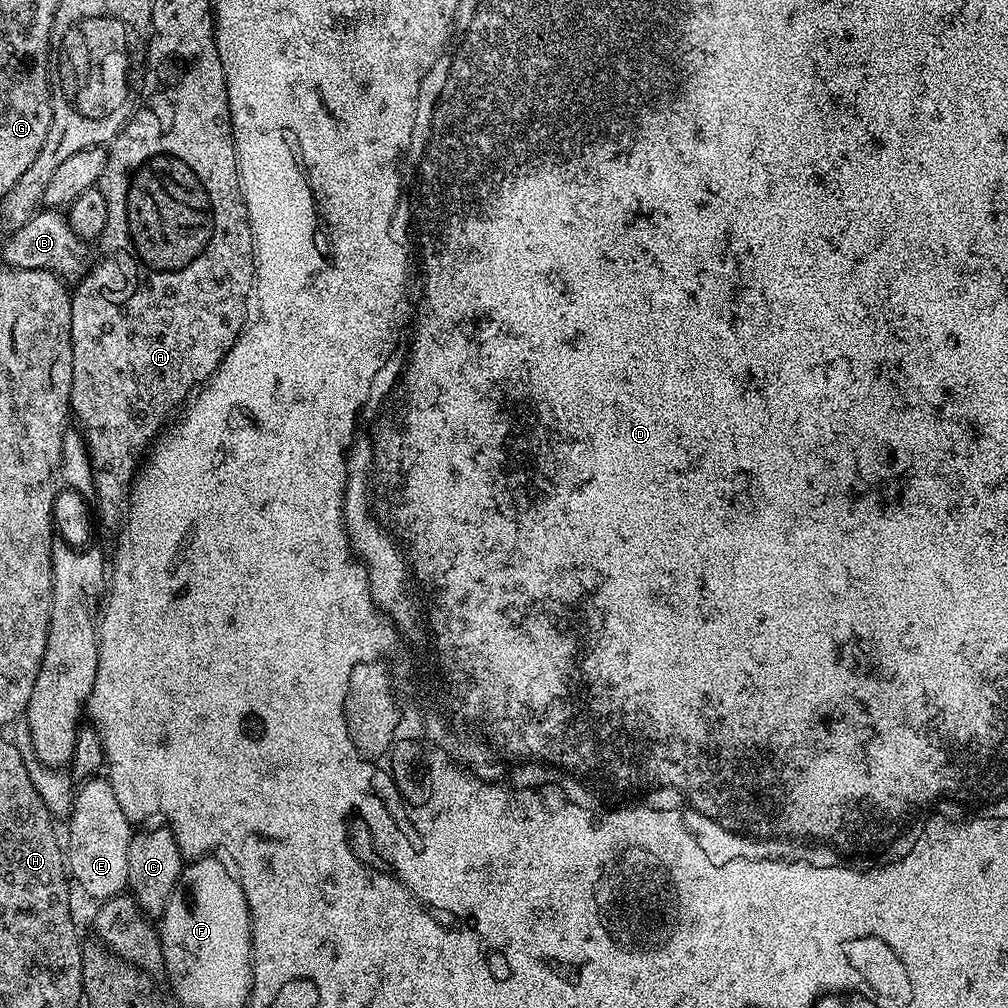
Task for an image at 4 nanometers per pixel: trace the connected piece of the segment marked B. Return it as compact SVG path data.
M37 210L4 244L3 263L9 268L47 268L65 282L79 281L89 271L89 245L74 234L68 217L60 210Z

